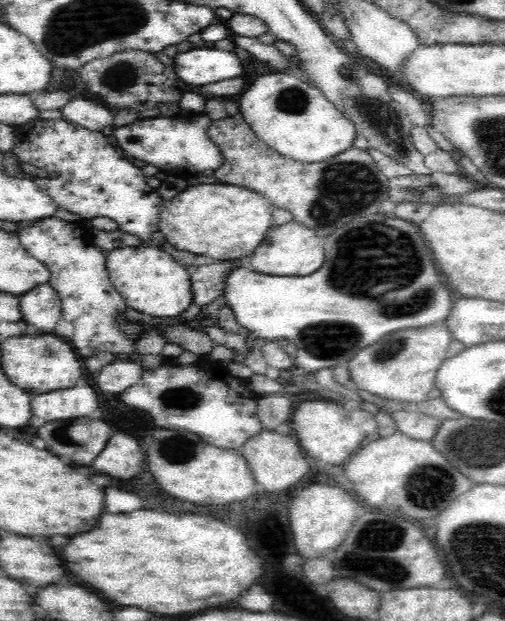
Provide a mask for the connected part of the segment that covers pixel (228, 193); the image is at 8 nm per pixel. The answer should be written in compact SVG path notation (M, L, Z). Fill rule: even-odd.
M224 182L188 186L170 202L166 202L160 214L159 232L176 250L206 256L212 260L238 260L242 256L251 256L266 238L268 231L274 226L271 221L272 209L271 204L260 194L240 186Z

